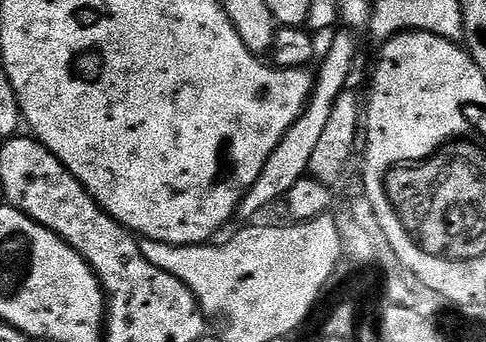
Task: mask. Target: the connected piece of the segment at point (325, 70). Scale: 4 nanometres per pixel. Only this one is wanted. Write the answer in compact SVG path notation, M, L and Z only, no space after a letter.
M340 29L333 34L334 39L330 45L330 49L327 51L324 61L319 69L316 71L314 82L312 86L312 94L308 98L308 103L305 105L305 109L301 113L299 119L290 127L286 135L279 141L278 147L274 149L271 153L270 159L266 161L266 166L264 166L262 175L252 184L250 191L243 197L240 201L240 208L238 210L239 216L252 217L248 219L256 219L260 212L262 212L266 207L270 206L272 203L278 202L285 198L285 195L296 185L298 180L307 176L309 172L310 159L312 159L312 154L323 134L326 124L332 114L332 109L334 108L334 103L336 103L338 97L341 93L349 86L350 81L348 81L351 73L354 61L356 59L356 53L358 47L356 45L356 36L351 30Z

